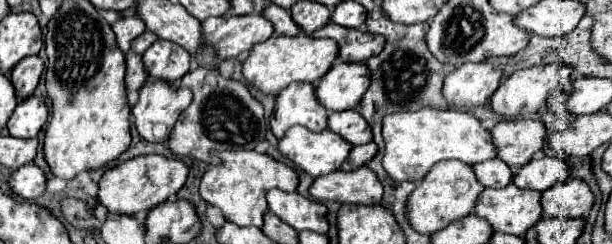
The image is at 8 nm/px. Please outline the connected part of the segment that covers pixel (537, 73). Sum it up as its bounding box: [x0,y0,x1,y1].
[490,64,574,116]

